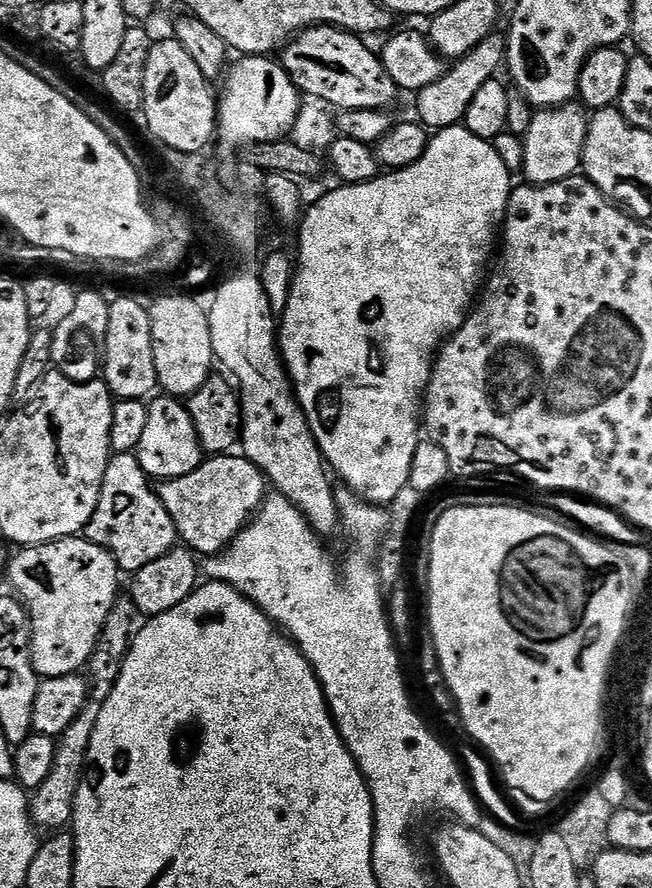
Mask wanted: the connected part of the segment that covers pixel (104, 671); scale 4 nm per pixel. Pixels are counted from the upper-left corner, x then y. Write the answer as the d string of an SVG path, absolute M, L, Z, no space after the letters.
M131 598L117 599L115 606L110 610L110 618L106 618L106 626L102 626L102 634L100 635L100 641L97 642L95 650L92 652L92 657L88 659L86 665L86 679L90 685L90 700L91 702L80 712L78 718L70 727L64 731L64 735L59 737L56 746L56 761L52 764L50 774L46 774L44 781L37 786L30 796L30 811L32 818L37 829L43 830L43 828L52 828L48 830L60 830L60 828L69 823L72 818L72 807L76 801L76 795L78 794L78 786L80 785L80 778L86 771L86 765L88 763L88 747L90 746L90 738L92 737L92 731L94 726L98 722L98 714L100 713L100 705L106 702L106 698L110 698L112 693L112 687L116 685L116 679L118 674L122 670L124 665L124 657L128 654L128 646L132 642L134 627L132 623L138 620L138 613L134 602Z

